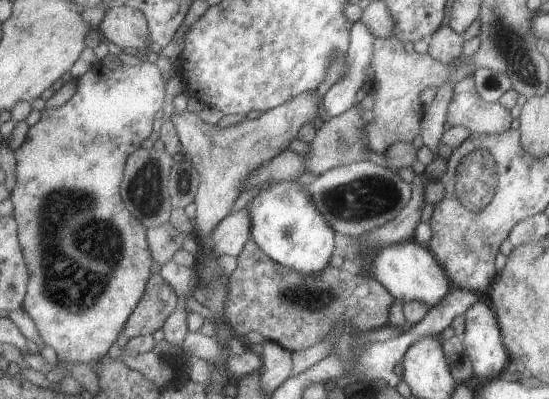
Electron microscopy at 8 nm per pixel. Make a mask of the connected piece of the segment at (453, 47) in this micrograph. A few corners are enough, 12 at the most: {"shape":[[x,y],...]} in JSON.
{"shape":[[449,26],[431,35],[427,53],[449,65],[462,53],[461,35]]}

